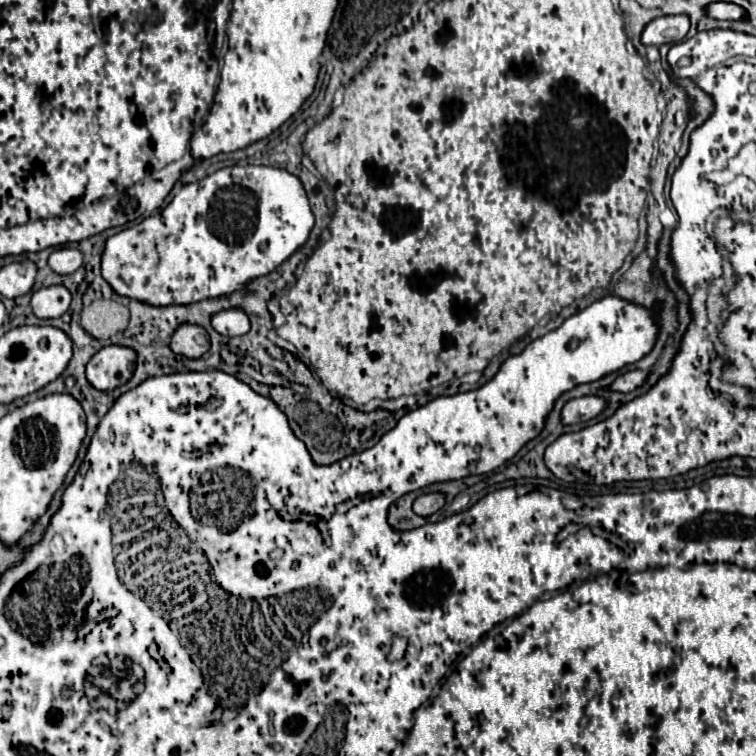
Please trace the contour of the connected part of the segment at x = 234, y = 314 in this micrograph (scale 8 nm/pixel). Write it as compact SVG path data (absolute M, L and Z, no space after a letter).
M222 310L212 318L212 326L222 336L242 336L250 330L250 320L242 310Z

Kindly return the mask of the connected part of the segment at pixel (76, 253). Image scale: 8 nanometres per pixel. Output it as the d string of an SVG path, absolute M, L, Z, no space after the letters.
M58 248L50 254L48 266L60 276L68 276L82 266L82 252L76 248Z

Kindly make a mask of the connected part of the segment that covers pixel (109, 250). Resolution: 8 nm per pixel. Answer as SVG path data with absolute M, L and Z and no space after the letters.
M230 166L230 168L222 168L222 170L206 176L200 182L186 184L160 214L146 218L142 224L138 224L134 228L126 228L126 230L110 236L106 240L106 248L102 254L102 276L118 296L126 296L130 300L138 300L138 302L144 302L150 306L172 306L172 304L184 304L186 306L186 304L200 302L206 298L230 296L234 290L242 290L254 278L270 274L284 260L288 260L298 248L302 248L306 244L312 228L314 228L314 214L310 210L308 196L304 192L304 186L302 186L298 176L294 176L282 168L272 168L272 166Z

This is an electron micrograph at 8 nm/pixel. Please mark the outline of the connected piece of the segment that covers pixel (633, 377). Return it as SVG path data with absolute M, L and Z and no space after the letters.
M632 370L632 372L626 372L626 374L620 374L612 384L610 384L610 390L612 392L632 392L636 386L640 386L644 382L648 372L642 372L642 370Z

